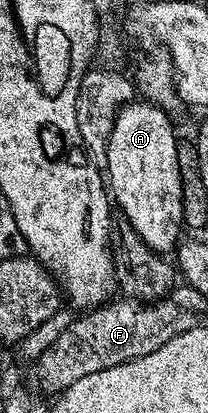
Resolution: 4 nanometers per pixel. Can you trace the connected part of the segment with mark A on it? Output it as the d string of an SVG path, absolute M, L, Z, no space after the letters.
M134 100L117 113L115 124L107 144L107 186L111 191L112 201L120 213L129 221L131 228L157 254L168 255L178 245L183 231L183 188L179 180L179 156L177 143L179 135L173 131L173 122L162 107L148 100Z

